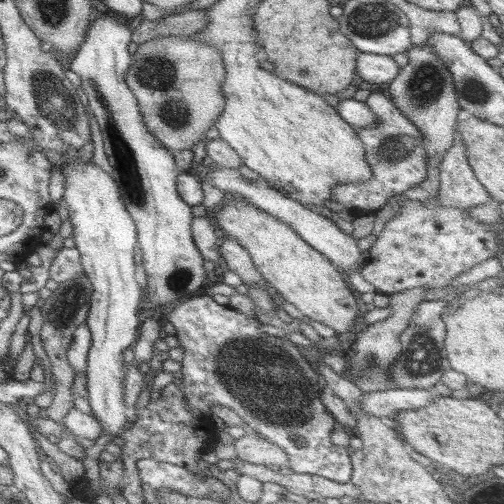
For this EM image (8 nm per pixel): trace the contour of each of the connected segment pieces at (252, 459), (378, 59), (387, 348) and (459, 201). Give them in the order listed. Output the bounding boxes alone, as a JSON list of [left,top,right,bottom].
[[233,429,288,469],[356,51,399,84],[347,286,429,394],[437,133,491,209]]

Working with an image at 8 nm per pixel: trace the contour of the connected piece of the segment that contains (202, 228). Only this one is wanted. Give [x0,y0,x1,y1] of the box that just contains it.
[191,216,221,266]

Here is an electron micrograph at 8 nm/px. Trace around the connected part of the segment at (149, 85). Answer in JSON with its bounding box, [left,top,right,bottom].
[124,36,225,152]

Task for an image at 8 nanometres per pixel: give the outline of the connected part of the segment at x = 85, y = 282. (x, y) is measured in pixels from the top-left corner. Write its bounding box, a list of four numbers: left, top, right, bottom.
[40,274,93,426]

